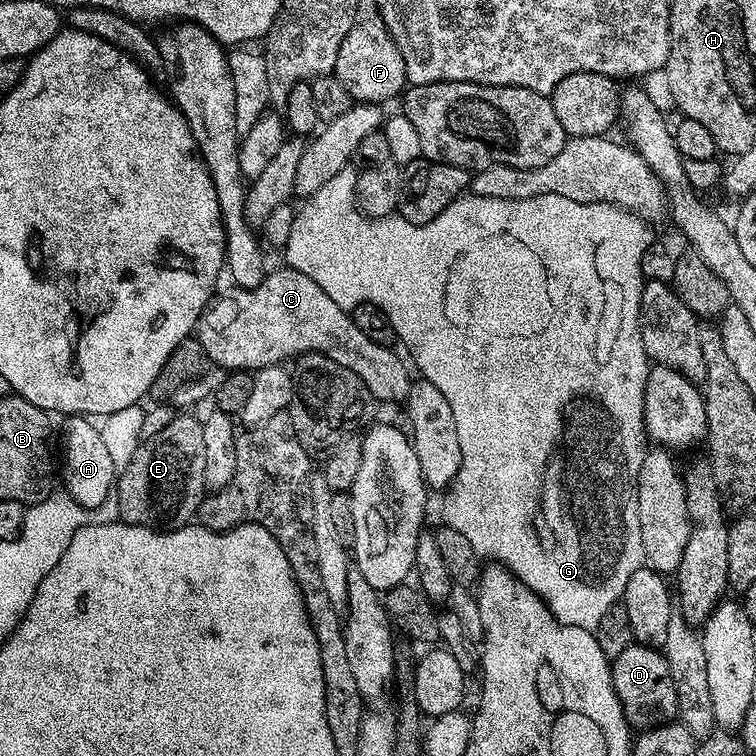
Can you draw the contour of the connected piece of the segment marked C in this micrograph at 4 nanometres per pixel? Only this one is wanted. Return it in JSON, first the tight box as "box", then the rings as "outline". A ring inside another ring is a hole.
{"box":[196,266,412,402],"outline":[[[287,266],[280,268],[274,272],[269,271],[256,288],[228,286],[228,289],[221,289],[211,297],[200,316],[196,330],[196,338],[206,350],[209,361],[215,367],[230,372],[251,371],[285,363],[284,360],[295,359],[307,352],[322,353],[323,356],[333,358],[335,362],[357,374],[378,402],[405,401],[412,377],[409,376],[401,358],[393,351],[394,348],[367,338],[353,322],[349,311],[338,306],[308,275]]]}

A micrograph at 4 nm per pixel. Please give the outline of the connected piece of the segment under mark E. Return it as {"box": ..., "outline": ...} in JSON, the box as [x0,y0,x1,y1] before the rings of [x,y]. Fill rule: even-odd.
{"box":[114,414,206,530],"outline":[[[192,414],[173,415],[166,427],[137,447],[134,458],[123,465],[114,484],[114,500],[120,507],[119,519],[153,530],[183,528],[195,517],[206,495],[202,469],[206,445],[202,423]],[[124,472],[124,473],[122,473]]]}

